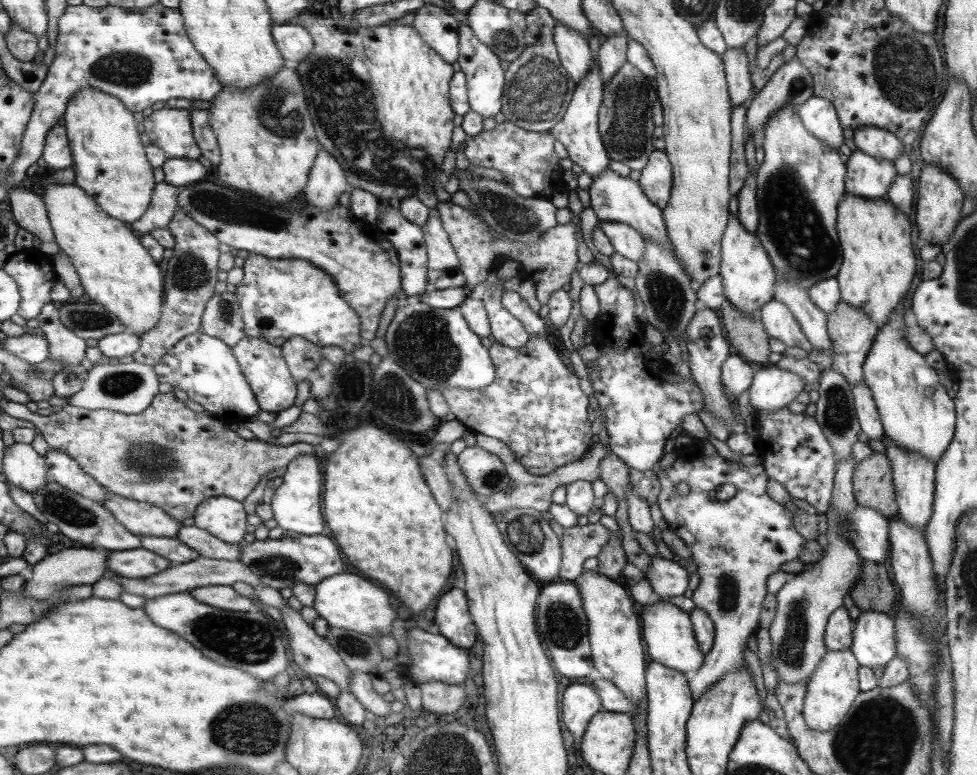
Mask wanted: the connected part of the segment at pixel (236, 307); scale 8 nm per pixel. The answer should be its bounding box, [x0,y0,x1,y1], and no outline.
[202,292,244,348]

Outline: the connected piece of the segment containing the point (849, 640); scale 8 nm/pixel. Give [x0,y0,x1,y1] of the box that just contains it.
[826,606,855,651]

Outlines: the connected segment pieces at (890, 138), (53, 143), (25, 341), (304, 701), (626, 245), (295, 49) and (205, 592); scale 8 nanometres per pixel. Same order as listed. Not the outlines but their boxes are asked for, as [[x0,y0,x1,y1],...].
[[853,126,908,162],[44,125,75,170],[1,334,51,365],[284,692,338,718],[600,221,647,263],[274,21,314,67],[190,586,255,613]]

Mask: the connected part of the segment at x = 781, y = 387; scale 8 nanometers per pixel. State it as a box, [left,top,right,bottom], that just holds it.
[750,364,805,412]

